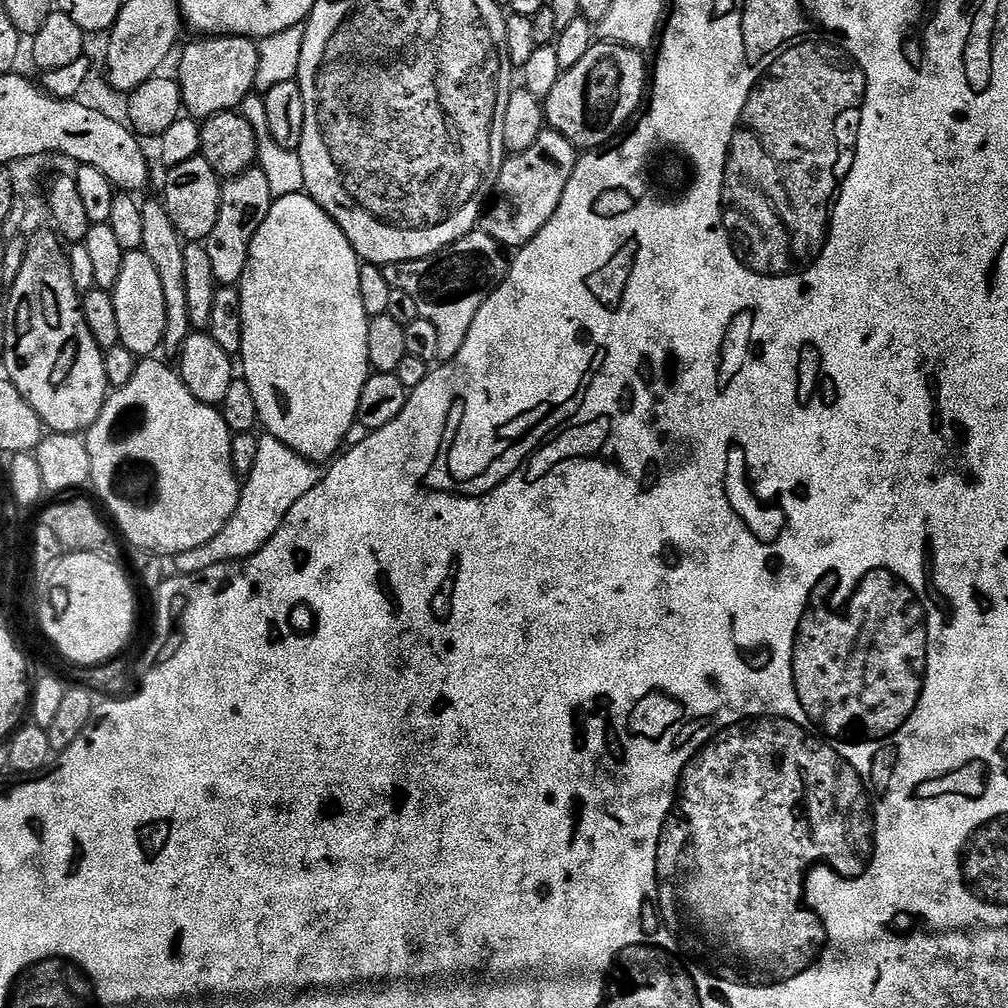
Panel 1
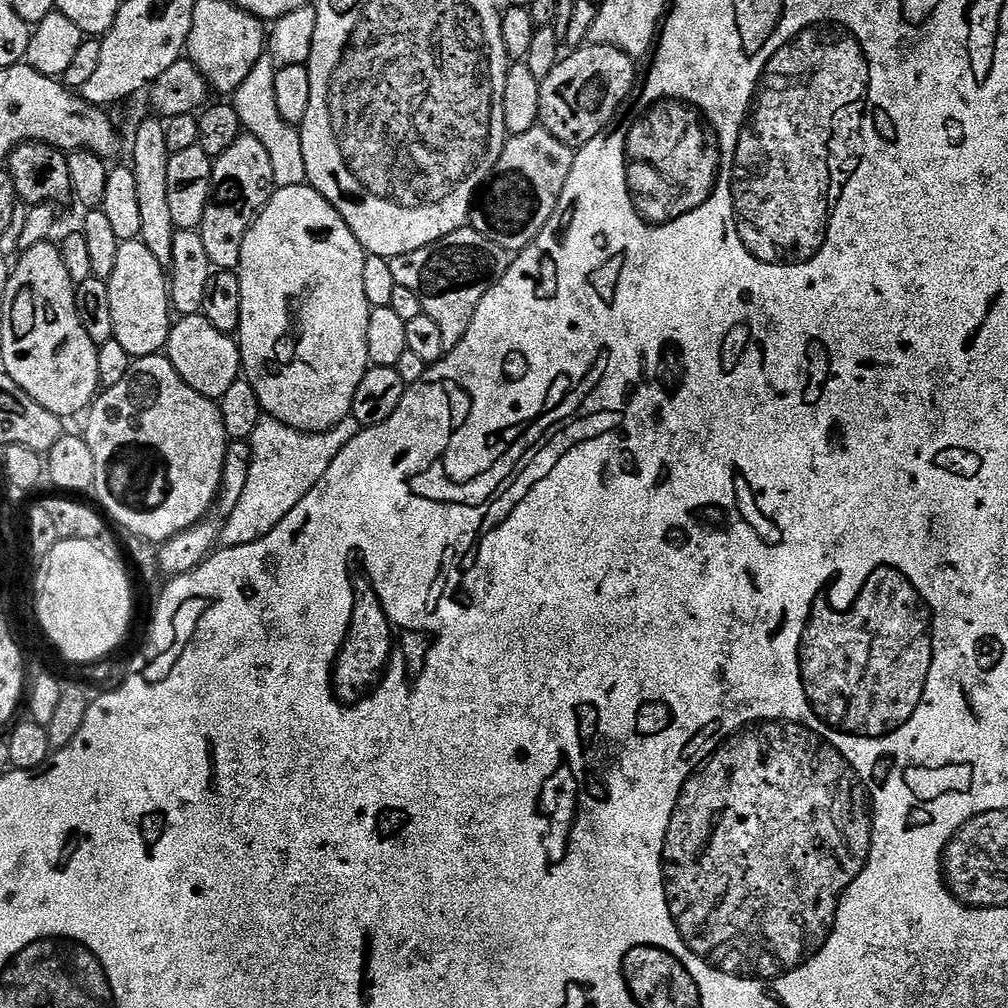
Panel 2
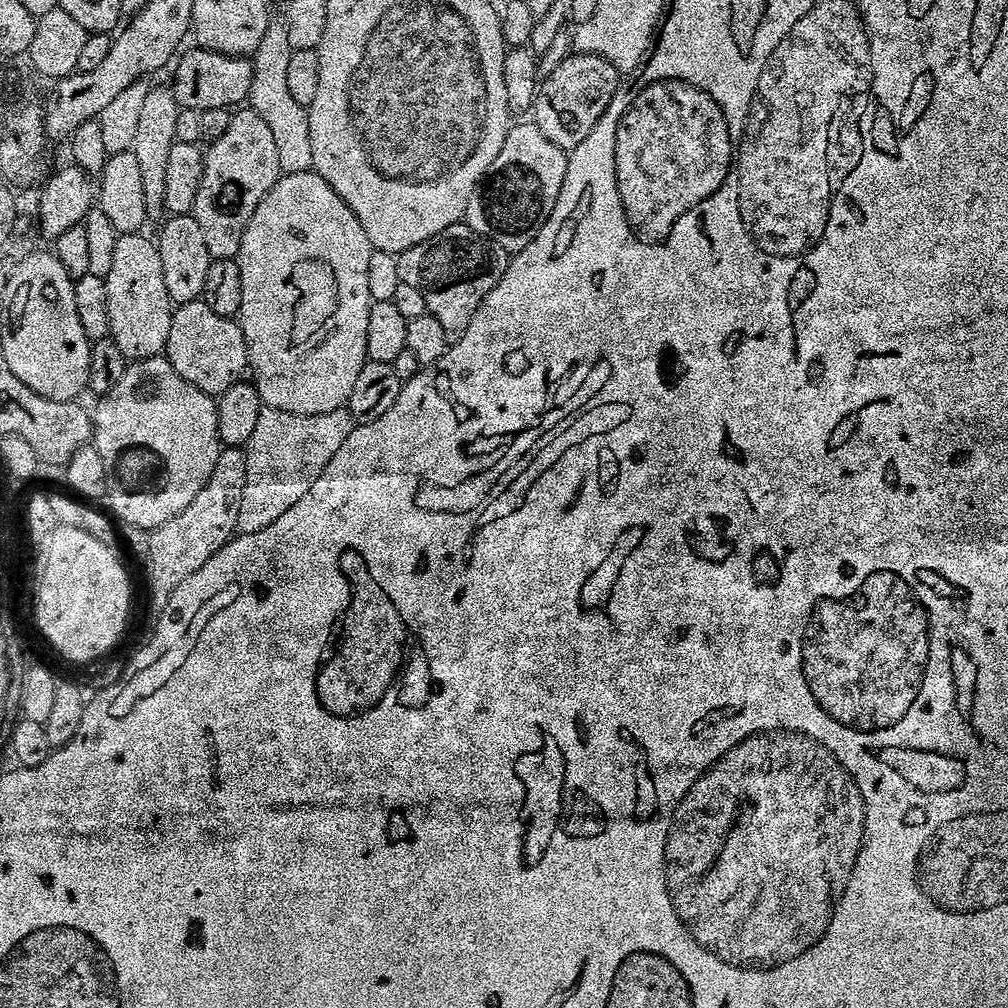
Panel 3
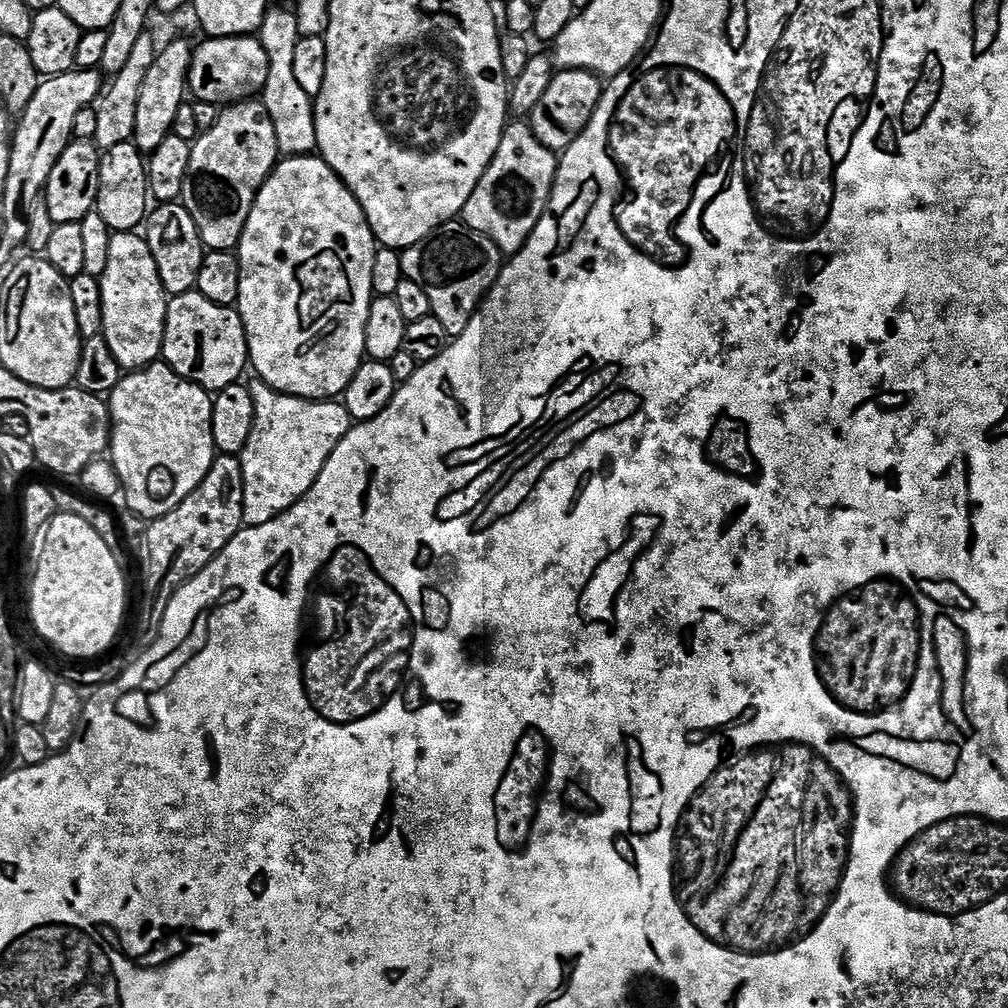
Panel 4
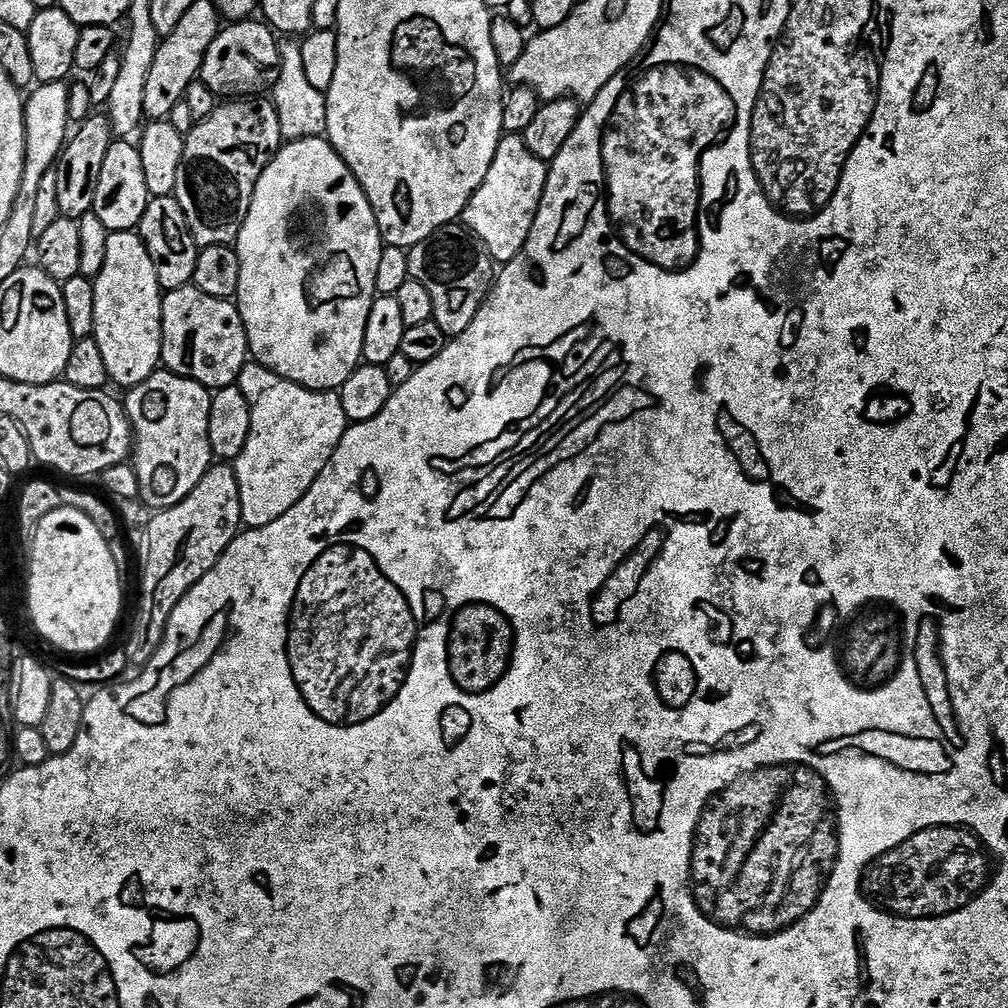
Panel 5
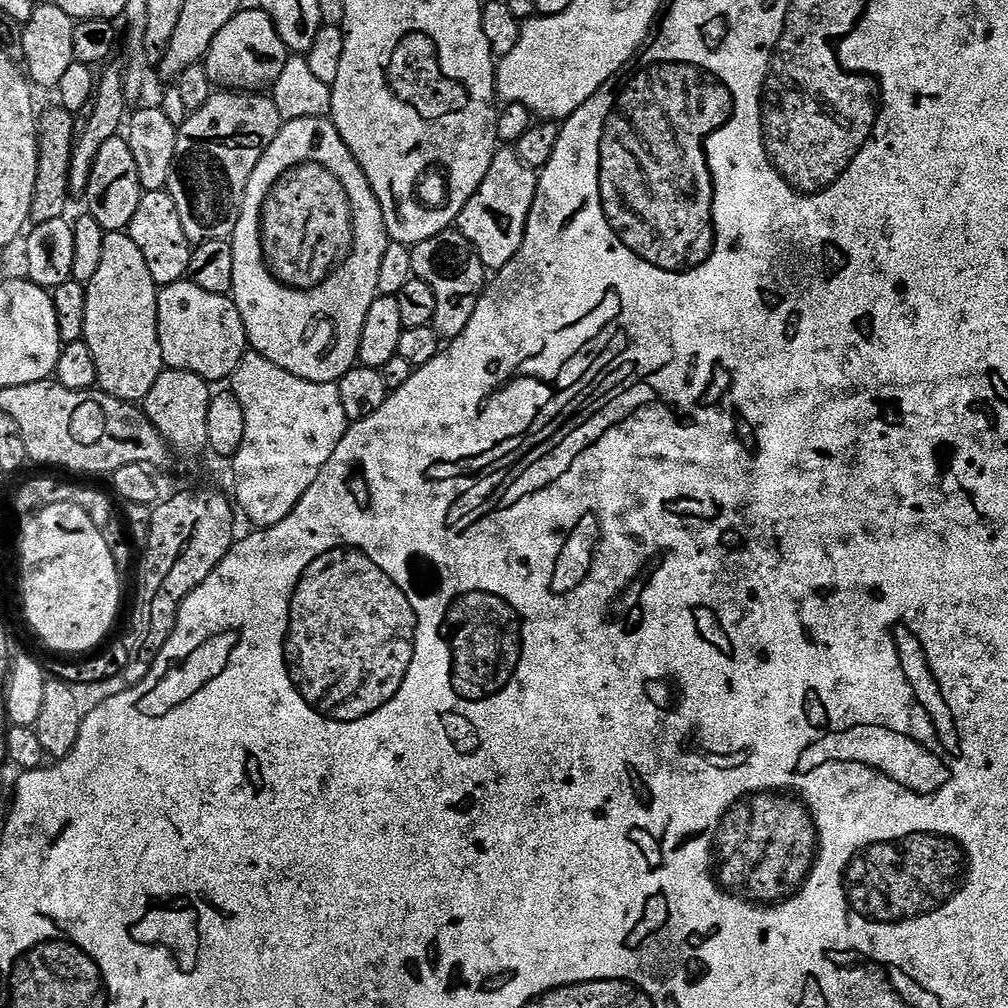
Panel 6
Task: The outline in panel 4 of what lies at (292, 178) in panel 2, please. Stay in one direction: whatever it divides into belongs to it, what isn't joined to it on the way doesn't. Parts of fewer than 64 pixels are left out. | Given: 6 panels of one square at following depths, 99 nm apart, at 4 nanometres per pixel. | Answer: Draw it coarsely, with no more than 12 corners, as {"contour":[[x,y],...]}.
{"contour":[[269,7],[262,102],[281,157],[316,152],[316,109],[294,74],[295,11]]}

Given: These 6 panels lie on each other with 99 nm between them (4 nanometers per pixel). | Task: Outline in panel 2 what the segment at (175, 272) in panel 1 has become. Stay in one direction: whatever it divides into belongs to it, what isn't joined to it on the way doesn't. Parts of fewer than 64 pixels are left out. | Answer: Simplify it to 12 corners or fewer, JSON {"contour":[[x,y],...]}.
{"contour":[[165,121],[132,136],[138,239],[165,266],[174,258]]}

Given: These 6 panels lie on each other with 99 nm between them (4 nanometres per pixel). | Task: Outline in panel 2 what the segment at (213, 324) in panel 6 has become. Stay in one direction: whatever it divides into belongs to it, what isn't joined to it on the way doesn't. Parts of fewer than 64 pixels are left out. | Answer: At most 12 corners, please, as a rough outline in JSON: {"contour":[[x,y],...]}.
{"contour":[[202,314],[173,323],[182,382],[219,401],[241,379],[239,343]]}

